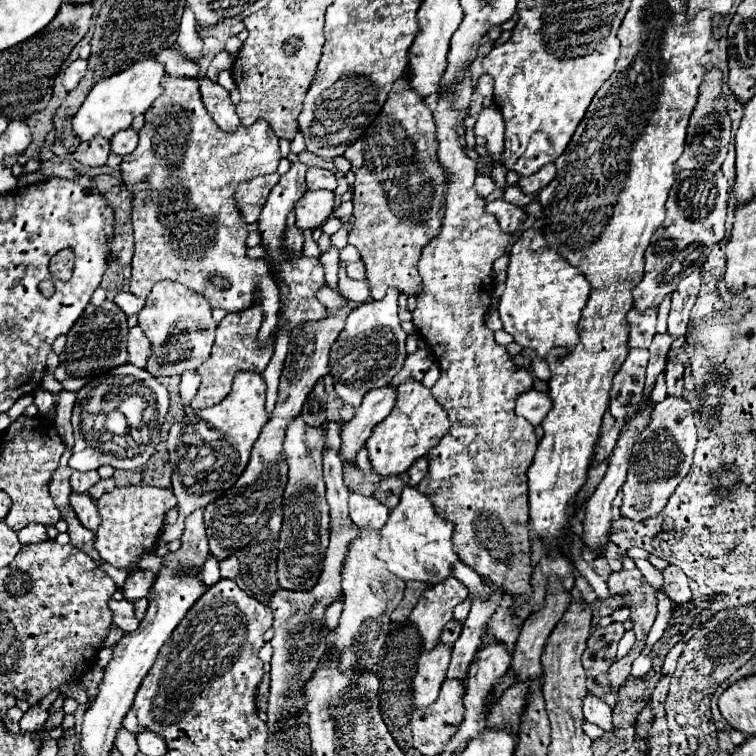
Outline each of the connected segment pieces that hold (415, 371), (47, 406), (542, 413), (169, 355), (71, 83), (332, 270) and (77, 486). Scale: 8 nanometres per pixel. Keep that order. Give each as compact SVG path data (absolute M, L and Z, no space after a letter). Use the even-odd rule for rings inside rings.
M420 347L416 353L412 353L412 355L406 357L406 363L404 363L400 375L390 383L390 387L396 387L402 379L408 379L408 377L414 379L414 381L422 381L424 373L430 369L430 365L434 361L436 359L434 359L432 351L428 351L428 347Z
M38 389L38 391L34 393L34 405L40 409L42 415L46 415L46 413L54 407L54 397L52 397L48 391Z
M534 389L522 393L516 401L516 415L526 417L532 425L540 425L550 409L552 399L548 399L548 393L538 393Z
M158 281L148 295L146 307L138 313L138 325L152 341L152 357L148 359L146 371L154 377L160 375L182 375L188 369L200 367L212 350L217 323L212 317L210 303L176 281ZM190 335L190 337L174 337Z
M84 59L72 61L68 65L66 73L64 73L64 87L66 87L66 91L72 91L78 85L78 81L84 77L84 73L86 73L86 61Z
M330 247L325 253L319 257L325 272L325 279L331 288L338 285L338 268L339 268L339 250Z
M72 471L70 477L70 487L74 493L88 493L88 489L98 481L98 473L96 471L88 471L88 473L80 473L80 471Z

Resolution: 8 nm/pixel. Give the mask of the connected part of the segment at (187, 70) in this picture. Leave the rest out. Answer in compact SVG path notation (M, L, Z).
M162 51L156 59L166 67L168 75L174 75L174 77L196 78L200 71L198 63L186 61L184 57L180 57L174 51Z

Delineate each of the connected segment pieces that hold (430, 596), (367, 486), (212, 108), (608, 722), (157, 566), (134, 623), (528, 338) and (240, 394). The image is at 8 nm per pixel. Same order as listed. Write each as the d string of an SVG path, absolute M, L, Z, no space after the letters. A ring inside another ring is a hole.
M448 577L446 581L422 593L418 605L410 615L410 621L418 627L426 649L436 647L442 627L452 619L452 609L466 597L466 587L454 577Z
M346 465L344 469L346 469L344 483L350 487L350 491L356 491L360 495L372 495L376 485L380 483L380 475L376 471L362 473L358 467L352 467L352 465Z
M204 77L200 79L200 93L202 93L204 107L212 115L214 123L222 131L236 131L236 127L240 125L240 117L236 115L236 107L230 101L228 91L220 87L218 83L212 83L210 79Z
M592 693L586 695L584 699L584 717L586 721L602 727L606 733L614 733L614 723L612 723L612 709Z
M144 553L139 557L137 566L142 570L158 573L163 566L163 558L154 553Z
M126 599L122 601L110 601L108 603L110 611L112 611L112 623L122 629L124 633L130 633L130 631L136 631L140 621L134 617L134 605L132 603L126 603Z
M530 227L510 251L506 289L498 311L504 331L522 347L532 347L538 357L546 357L552 347L574 349L578 343L578 321L588 301L590 283L560 253L552 251L542 231Z
M240 371L234 377L232 393L224 401L220 401L218 405L212 405L208 409L202 409L202 411L188 409L184 421L170 429L168 449L172 449L172 441L174 441L174 445L180 445L180 447L188 447L188 445L194 445L190 441L198 441L198 447L194 447L196 453L192 457L190 455L182 455L182 457L170 455L170 463L174 469L172 489L174 489L174 495L178 499L180 517L174 524L163 526L160 537L164 541L169 543L180 539L186 517L192 511L204 509L208 503L218 499L244 473L244 467L248 465L248 459L250 459L252 445L256 443L262 427L268 421L268 413L264 409L264 403L266 403L264 379L258 373Z

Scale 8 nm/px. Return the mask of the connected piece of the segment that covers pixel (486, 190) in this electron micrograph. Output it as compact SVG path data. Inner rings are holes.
M476 175L476 191L480 193L480 195L484 195L484 197L488 197L494 189L496 189L496 183L492 181L492 177L490 175Z

